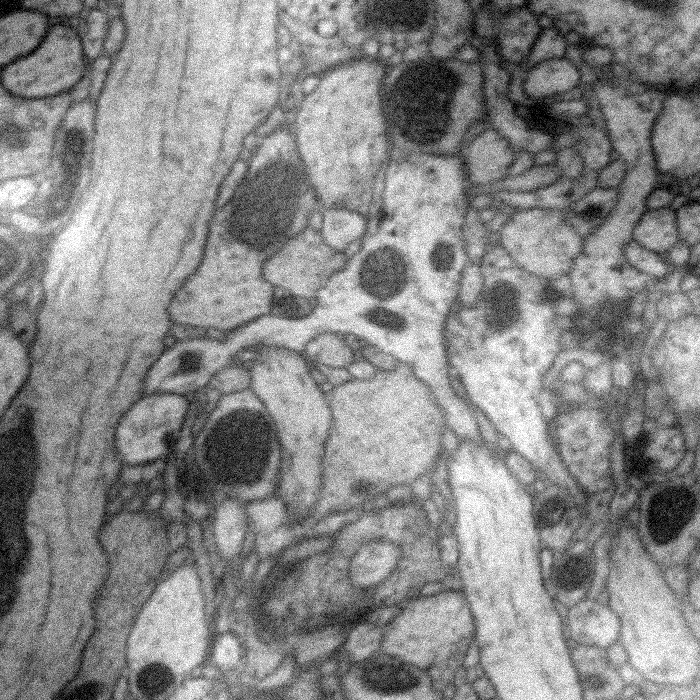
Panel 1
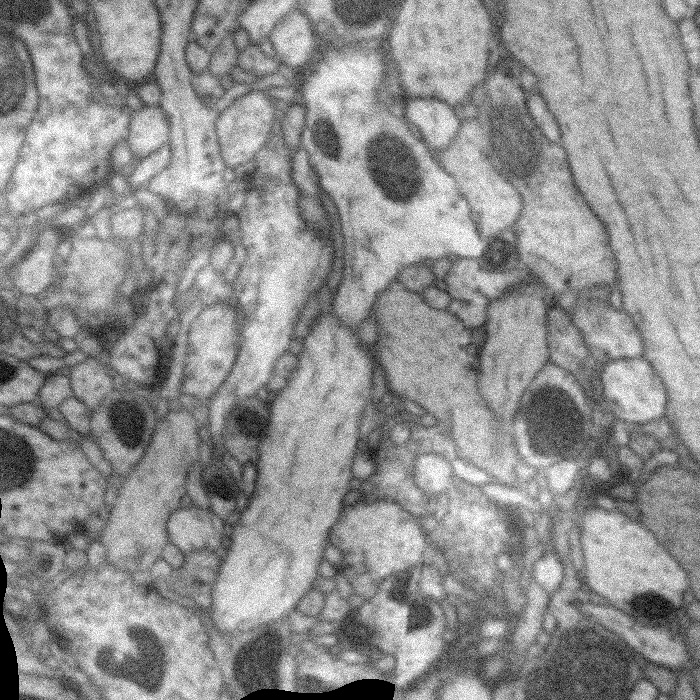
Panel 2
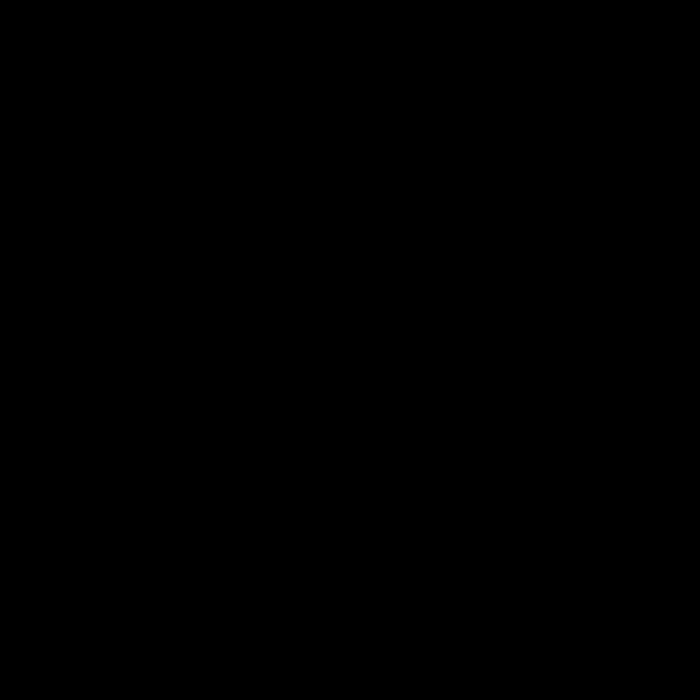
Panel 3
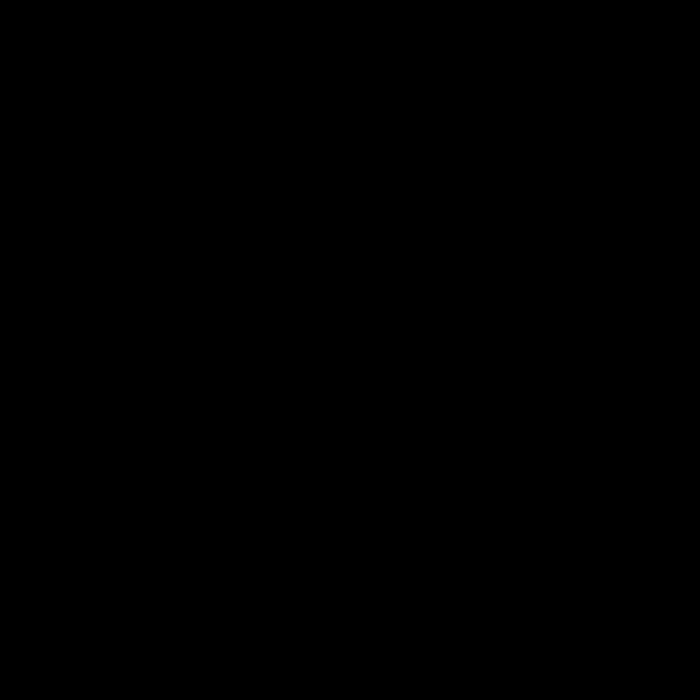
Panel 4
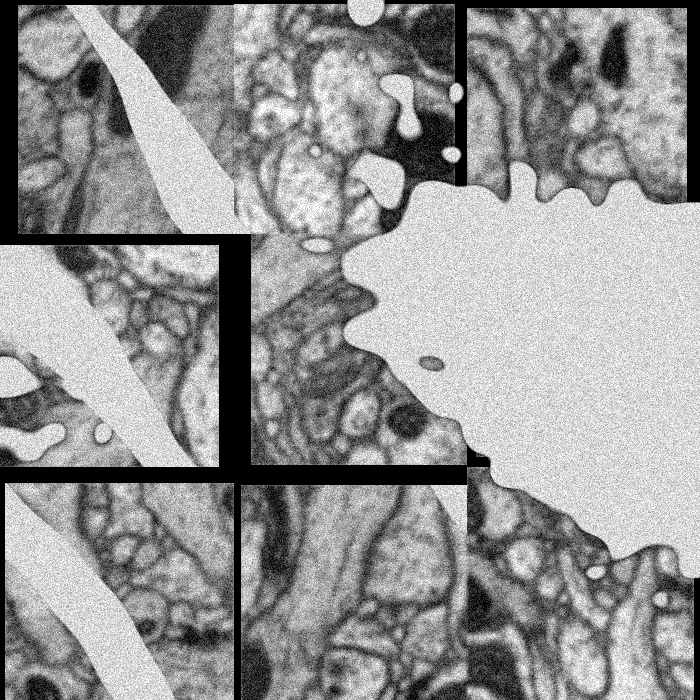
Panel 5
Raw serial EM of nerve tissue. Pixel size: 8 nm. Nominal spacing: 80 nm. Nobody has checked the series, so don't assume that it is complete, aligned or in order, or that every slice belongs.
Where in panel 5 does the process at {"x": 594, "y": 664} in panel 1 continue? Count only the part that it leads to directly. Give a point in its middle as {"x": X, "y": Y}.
{"x": 143, "y": 614}

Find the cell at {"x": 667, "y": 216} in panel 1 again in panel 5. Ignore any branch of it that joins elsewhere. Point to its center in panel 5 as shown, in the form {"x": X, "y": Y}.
{"x": 674, "y": 635}

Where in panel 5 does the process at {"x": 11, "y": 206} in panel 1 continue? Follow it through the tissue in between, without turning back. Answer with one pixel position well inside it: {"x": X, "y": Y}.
{"x": 29, "y": 179}

